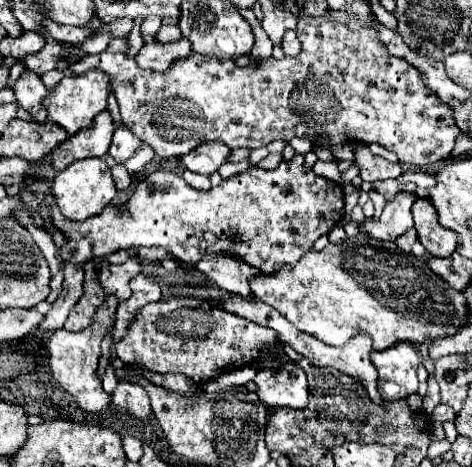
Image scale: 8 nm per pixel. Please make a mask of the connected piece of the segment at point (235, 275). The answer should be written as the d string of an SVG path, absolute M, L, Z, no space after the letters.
M217 254L217 258L203 258L195 270L205 276L209 284L241 296L251 296L249 280L259 274L253 266L245 266L243 262L237 262L237 258L225 258L221 254Z

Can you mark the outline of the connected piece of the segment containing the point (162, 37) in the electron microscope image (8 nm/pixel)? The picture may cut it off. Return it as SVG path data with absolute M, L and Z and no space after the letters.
M161 26L161 30L155 34L155 42L169 42L169 40L177 40L181 36L179 26Z

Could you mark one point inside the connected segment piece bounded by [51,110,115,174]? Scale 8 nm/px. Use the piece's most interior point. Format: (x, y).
(96, 142)

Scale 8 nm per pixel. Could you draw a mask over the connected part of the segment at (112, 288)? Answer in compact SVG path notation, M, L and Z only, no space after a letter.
M129 258L123 264L109 264L100 271L100 284L105 296L115 296L119 302L125 302L131 296L129 282L141 272L141 262Z

